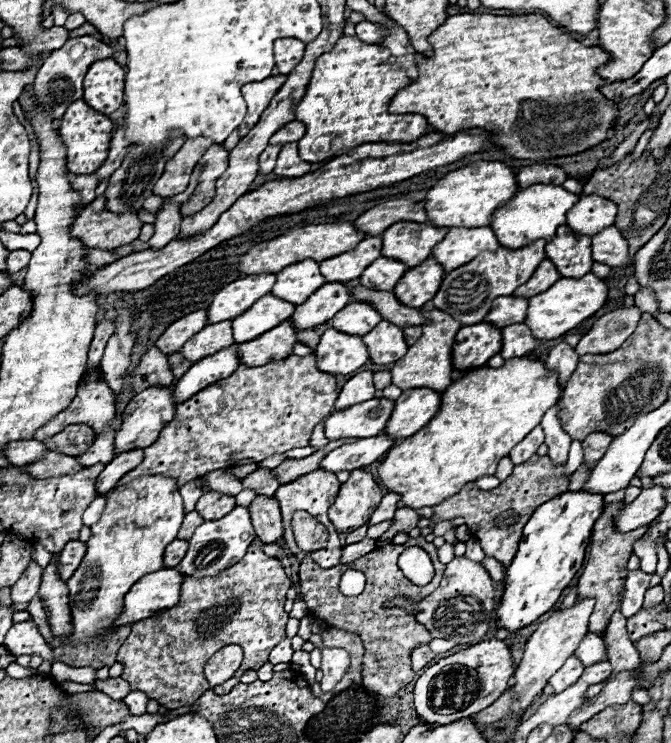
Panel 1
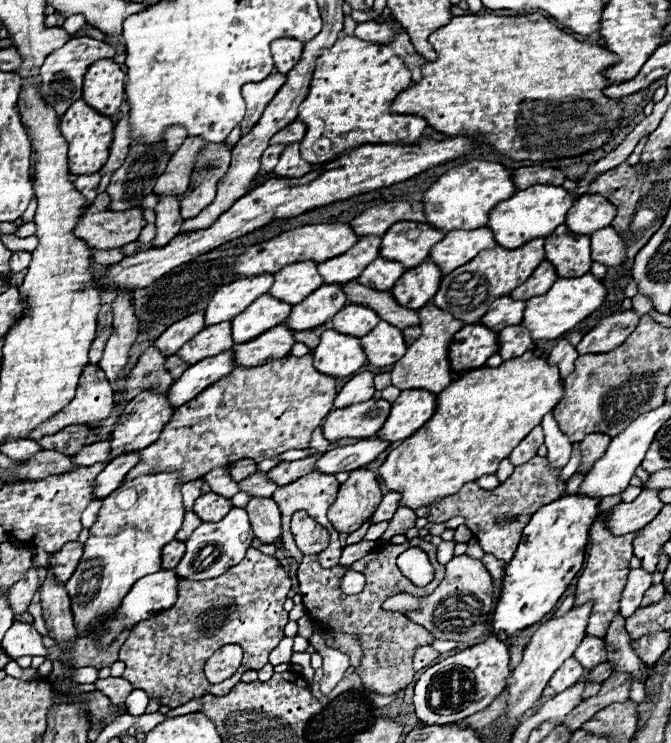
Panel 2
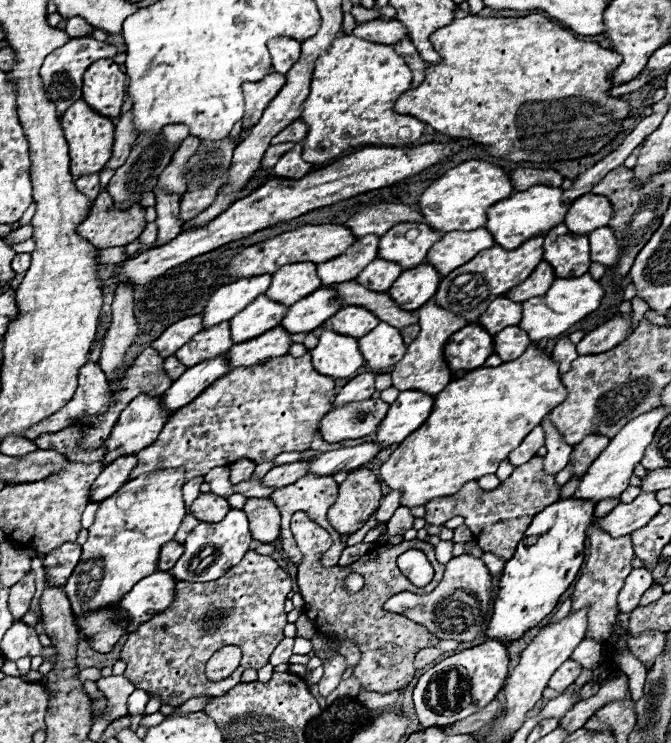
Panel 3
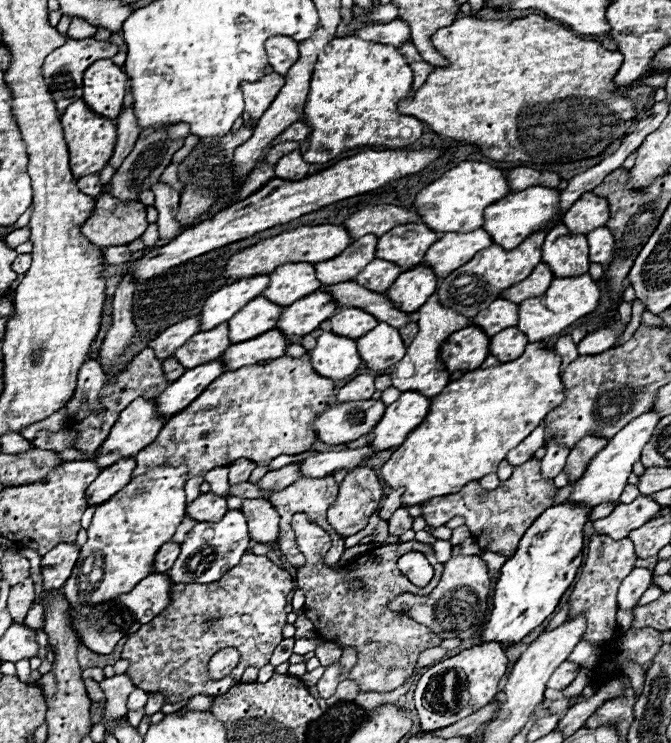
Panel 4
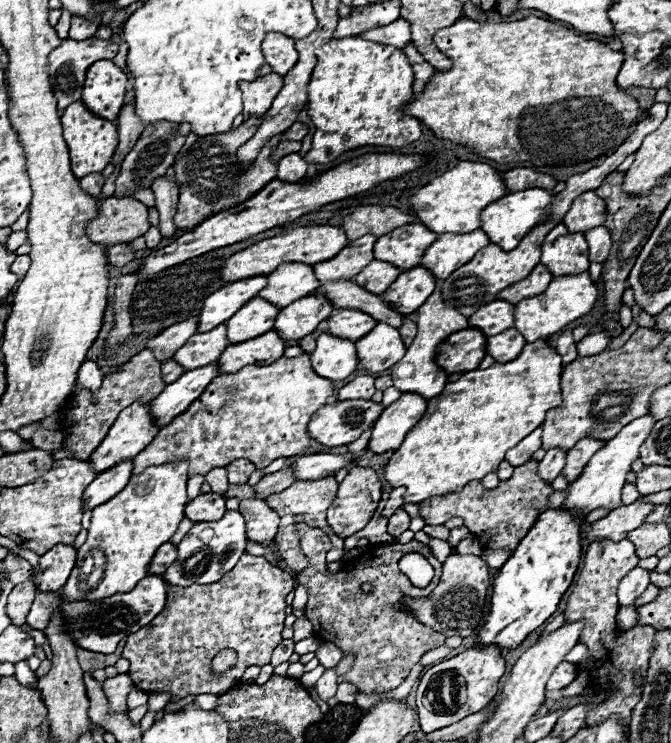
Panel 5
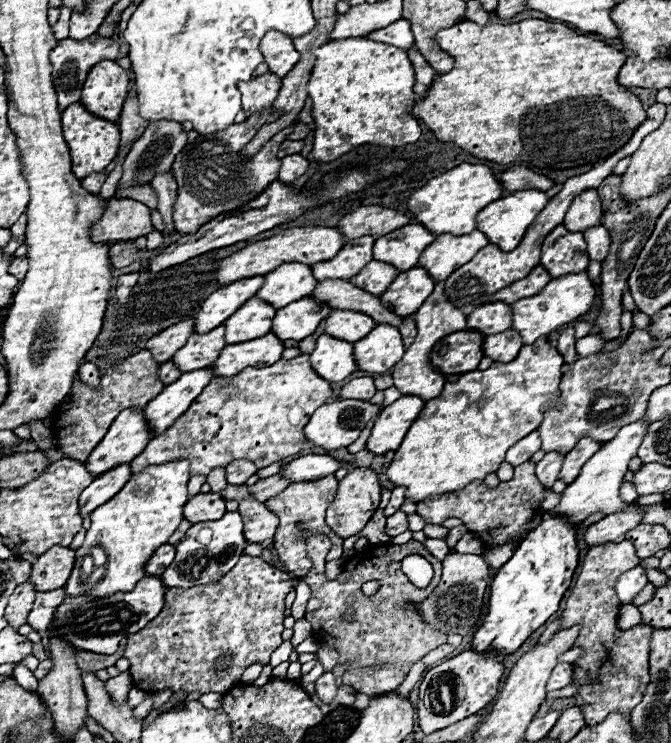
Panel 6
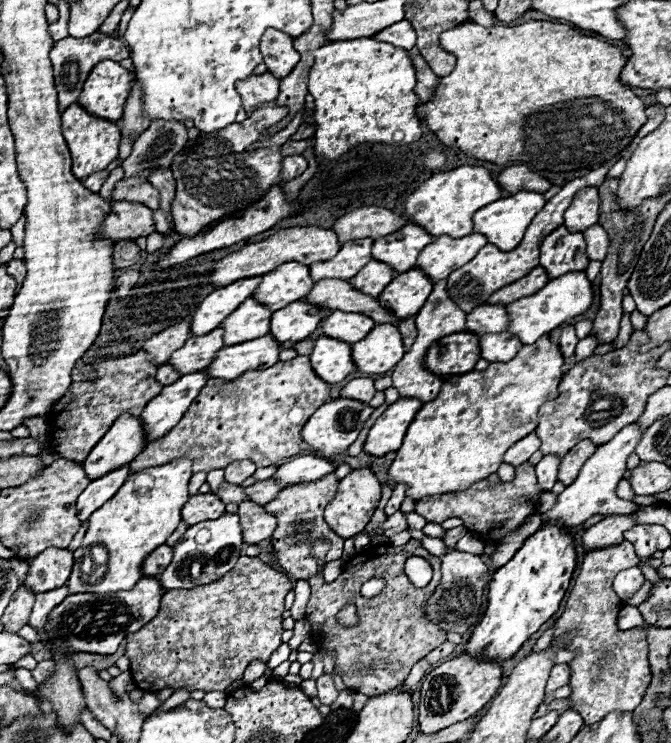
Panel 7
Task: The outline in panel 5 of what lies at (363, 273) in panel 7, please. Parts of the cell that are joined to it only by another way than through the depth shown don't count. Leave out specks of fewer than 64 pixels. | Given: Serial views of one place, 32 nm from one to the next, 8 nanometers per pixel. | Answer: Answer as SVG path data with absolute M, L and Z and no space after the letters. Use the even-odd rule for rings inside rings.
M372 260L360 274L356 274L354 282L358 286L364 286L366 290L372 290L374 294L382 294L390 288L390 284L400 276L402 270L396 270L396 266L380 260Z

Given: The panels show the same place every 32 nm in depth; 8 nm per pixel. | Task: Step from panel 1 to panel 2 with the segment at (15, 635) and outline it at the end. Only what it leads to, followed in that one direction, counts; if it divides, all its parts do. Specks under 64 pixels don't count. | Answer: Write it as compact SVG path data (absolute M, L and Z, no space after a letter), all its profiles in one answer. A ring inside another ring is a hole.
M14 622L8 634L4 636L2 646L4 650L8 650L8 654L12 654L12 660L20 656L48 657L48 650L42 642L42 636L36 632L34 624L28 622Z

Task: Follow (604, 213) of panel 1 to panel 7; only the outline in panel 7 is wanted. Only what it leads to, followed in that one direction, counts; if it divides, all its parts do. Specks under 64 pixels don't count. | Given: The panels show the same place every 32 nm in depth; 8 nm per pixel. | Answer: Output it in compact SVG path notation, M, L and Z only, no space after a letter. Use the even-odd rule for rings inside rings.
M584 188L580 190L572 204L568 206L564 214L564 226L572 232L582 232L594 224L598 224L600 218L600 200L598 200L596 188Z

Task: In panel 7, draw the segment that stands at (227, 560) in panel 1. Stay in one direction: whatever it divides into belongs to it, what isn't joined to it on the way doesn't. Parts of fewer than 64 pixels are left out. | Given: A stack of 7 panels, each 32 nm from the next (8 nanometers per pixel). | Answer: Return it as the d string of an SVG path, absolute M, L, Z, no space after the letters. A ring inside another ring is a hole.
M224 514L218 520L206 520L190 526L182 540L174 546L174 558L170 566L158 576L164 590L178 590L178 588L192 588L216 582L216 578L222 578L232 566L238 562L240 554L244 550L242 540L242 526L238 514Z

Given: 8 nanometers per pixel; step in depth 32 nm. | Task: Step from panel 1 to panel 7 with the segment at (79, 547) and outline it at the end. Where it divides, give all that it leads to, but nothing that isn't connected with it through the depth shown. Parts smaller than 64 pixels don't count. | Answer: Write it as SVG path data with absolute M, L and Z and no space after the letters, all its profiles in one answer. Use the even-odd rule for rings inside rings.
M48 548L44 554L38 554L30 564L26 586L36 594L64 586L74 564L74 554L68 548Z

